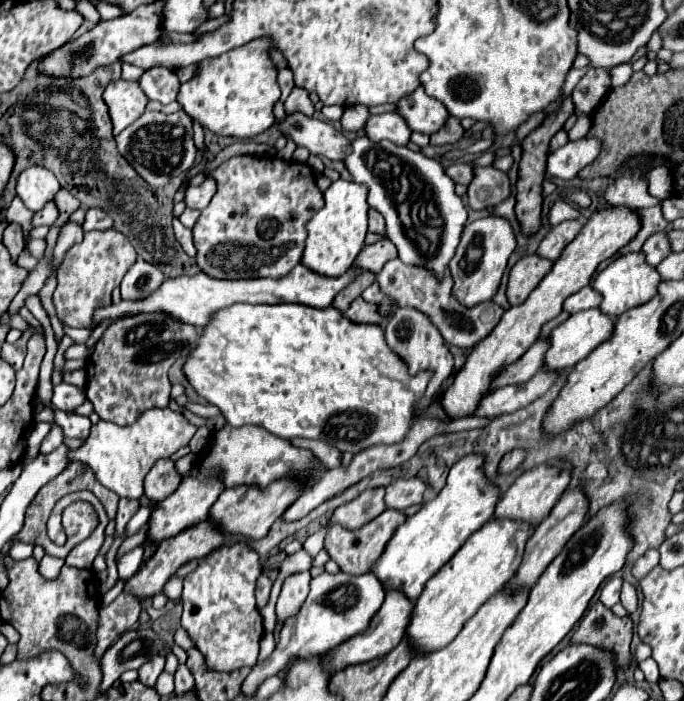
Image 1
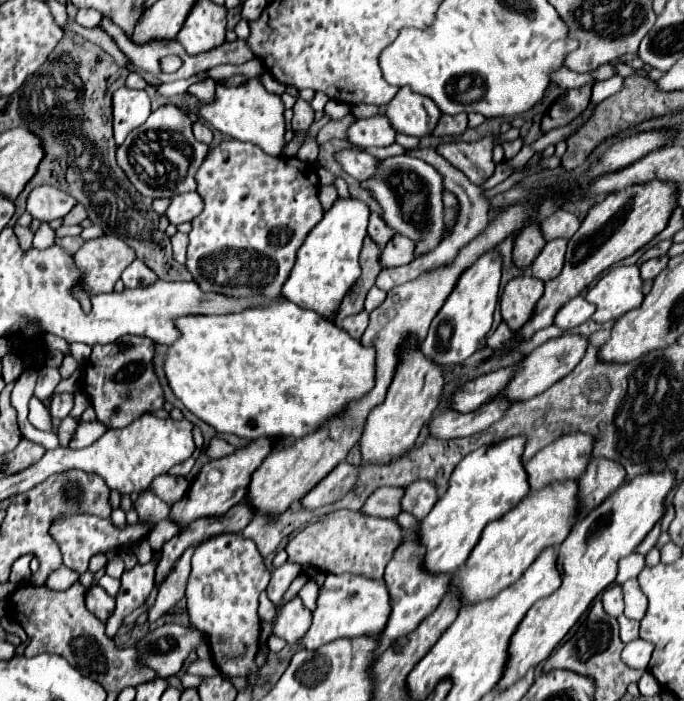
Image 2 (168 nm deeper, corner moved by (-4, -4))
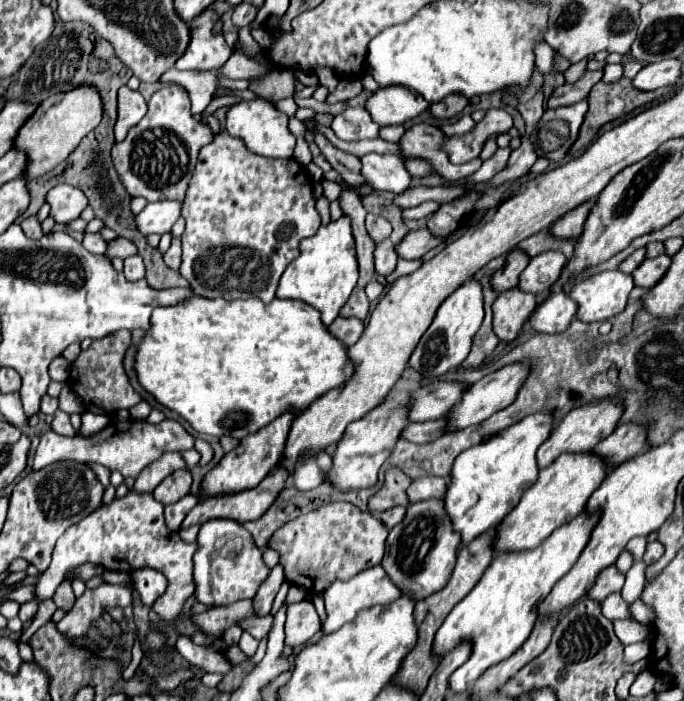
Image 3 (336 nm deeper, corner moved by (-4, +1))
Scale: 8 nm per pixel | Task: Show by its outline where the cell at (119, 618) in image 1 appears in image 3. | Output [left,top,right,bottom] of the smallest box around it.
[164,494,198,532]

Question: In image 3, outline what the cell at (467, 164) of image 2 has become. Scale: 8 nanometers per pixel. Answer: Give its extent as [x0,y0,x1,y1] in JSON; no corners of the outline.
[400,124,482,182]

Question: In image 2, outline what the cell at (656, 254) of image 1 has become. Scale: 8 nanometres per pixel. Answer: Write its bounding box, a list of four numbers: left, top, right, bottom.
[640,257,668,279]

